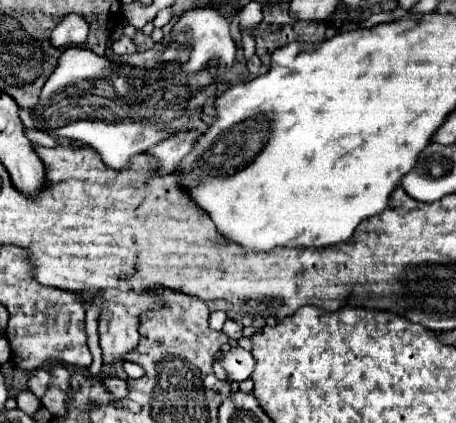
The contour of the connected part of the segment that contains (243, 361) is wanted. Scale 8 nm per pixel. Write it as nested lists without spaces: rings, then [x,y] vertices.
[[[241,346],[225,352],[219,362],[221,362],[221,366],[223,366],[223,370],[225,370],[225,374],[231,382],[247,380],[253,372],[253,366],[255,366],[255,360],[253,360],[251,352],[243,350]]]

